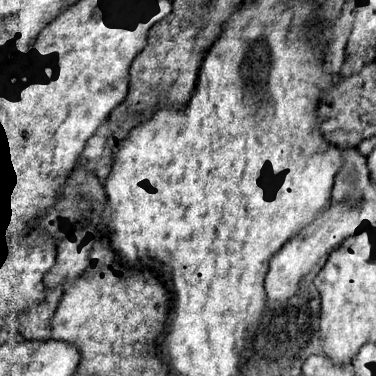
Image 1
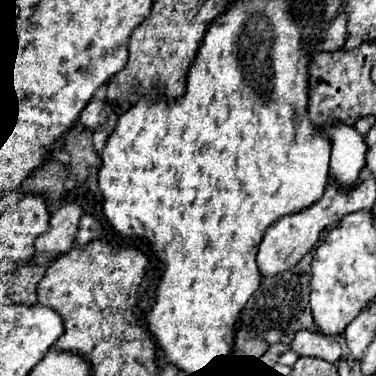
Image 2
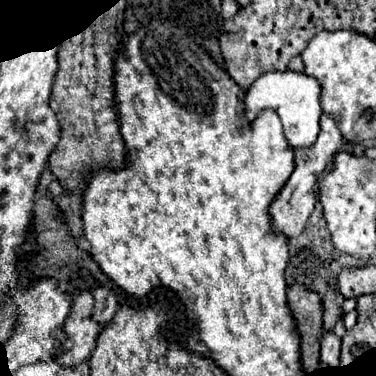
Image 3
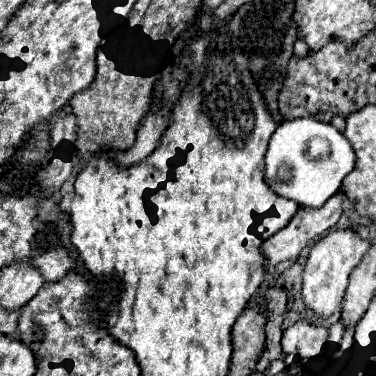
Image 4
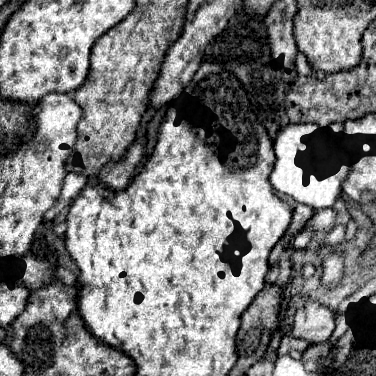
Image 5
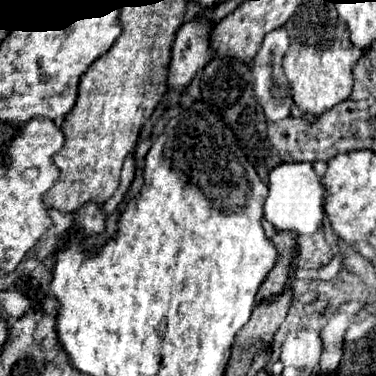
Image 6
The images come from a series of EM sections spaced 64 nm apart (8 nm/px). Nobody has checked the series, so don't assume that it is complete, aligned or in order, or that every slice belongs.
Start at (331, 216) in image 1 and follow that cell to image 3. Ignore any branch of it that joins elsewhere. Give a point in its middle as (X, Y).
(290, 212)

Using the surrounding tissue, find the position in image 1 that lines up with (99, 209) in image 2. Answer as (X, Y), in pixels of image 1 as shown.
(106, 242)

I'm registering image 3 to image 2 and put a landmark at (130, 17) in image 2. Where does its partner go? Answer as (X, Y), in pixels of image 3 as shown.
(38, 90)

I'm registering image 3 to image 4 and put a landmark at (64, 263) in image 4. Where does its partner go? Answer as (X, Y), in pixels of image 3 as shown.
(108, 309)

